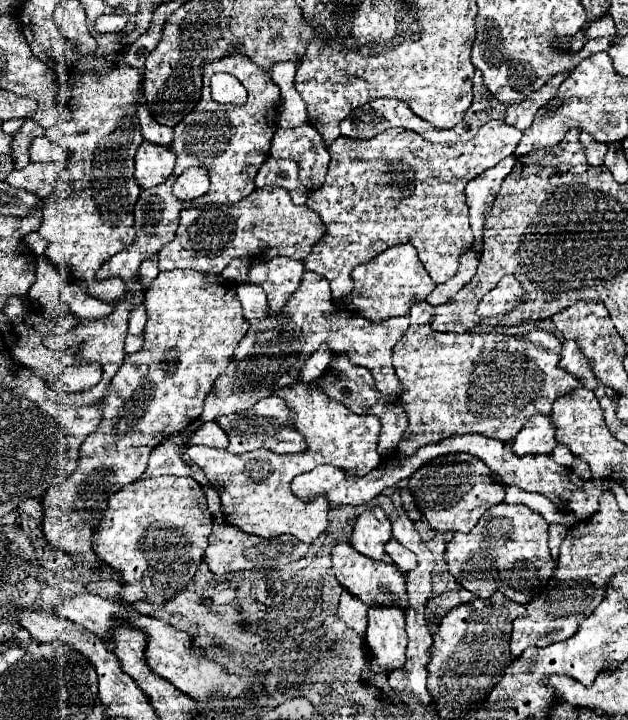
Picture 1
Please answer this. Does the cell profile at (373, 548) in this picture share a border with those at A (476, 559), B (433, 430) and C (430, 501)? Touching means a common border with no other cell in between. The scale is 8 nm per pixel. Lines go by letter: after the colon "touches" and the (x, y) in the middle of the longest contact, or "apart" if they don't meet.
A: apart
B: apart
C: apart

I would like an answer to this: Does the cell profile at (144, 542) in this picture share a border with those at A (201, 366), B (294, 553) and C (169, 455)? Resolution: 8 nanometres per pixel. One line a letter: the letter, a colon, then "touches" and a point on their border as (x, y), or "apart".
A: touches (102, 518)
B: touches (208, 539)
C: touches (164, 474)

